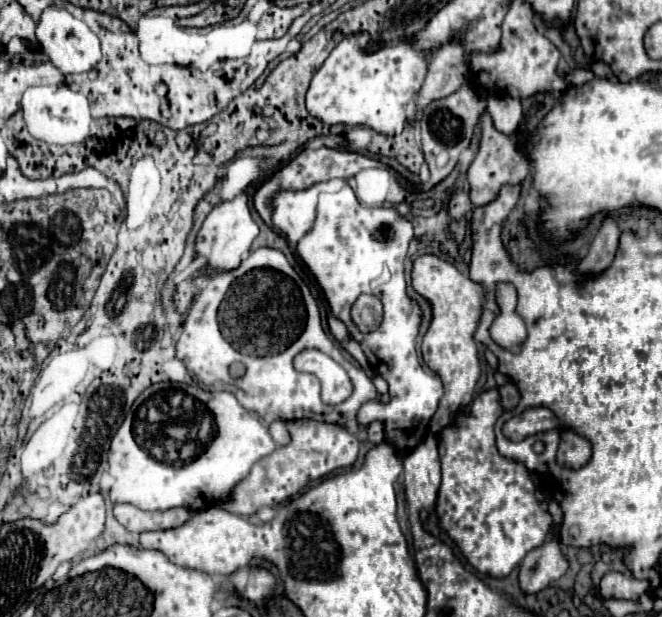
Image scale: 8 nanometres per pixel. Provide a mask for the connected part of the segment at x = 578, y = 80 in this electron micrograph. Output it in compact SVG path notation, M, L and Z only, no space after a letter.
M574 69L574 71L566 73L564 81L566 81L566 83L570 83L570 85L582 85L582 83L590 81L592 77L594 77L594 73L592 73L592 71L588 71L588 69Z

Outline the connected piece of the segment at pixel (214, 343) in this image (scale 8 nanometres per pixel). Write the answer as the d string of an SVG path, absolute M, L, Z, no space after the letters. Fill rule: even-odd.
M260 247L260 249L252 251L248 255L248 259L244 259L244 263L240 263L240 267L236 271L228 271L224 275L214 275L208 281L208 285L202 289L198 299L188 309L184 331L176 343L176 357L186 365L186 369L192 373L192 377L198 383L202 383L204 389L210 389L212 383L224 383L224 385L234 387L234 389L226 389L226 391L232 391L244 409L254 411L266 423L272 423L278 419L280 421L316 419L316 421L342 425L350 433L356 433L358 431L358 409L368 401L380 401L380 393L376 391L372 379L364 373L364 369L354 365L352 361L348 361L344 351L338 347L338 343L330 335L326 335L326 331L322 329L318 305L316 305L310 289L300 279L300 275L294 271L294 267L288 263L284 253L278 249ZM230 311L240 311L240 317L236 317L236 315L232 317ZM218 319L222 319L222 331L220 331ZM304 349L318 349L326 355L334 355L334 361L346 369L346 373L354 385L354 391L346 401L342 401L338 405L322 403L320 381L310 373L300 373L294 369L294 357L298 353L302 353ZM236 361L242 361L252 371L246 371L244 377L240 377L240 379L232 379L228 373L228 367Z

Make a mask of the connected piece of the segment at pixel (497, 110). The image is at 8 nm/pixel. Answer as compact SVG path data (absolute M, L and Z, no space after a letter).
M494 95L488 99L488 113L494 127L504 133L516 133L522 123L522 103L510 95Z

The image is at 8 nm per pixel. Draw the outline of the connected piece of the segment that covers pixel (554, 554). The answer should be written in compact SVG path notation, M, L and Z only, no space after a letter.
M546 541L536 551L530 551L520 567L520 591L534 595L542 591L550 581L560 579L568 569L568 561L560 551L558 541Z

